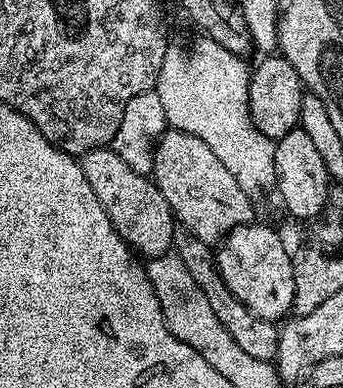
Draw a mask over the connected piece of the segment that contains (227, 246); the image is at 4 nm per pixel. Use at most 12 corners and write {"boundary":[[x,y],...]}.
{"boundary":[[239,226],[217,265],[267,322],[292,313],[293,254],[273,227]]}

